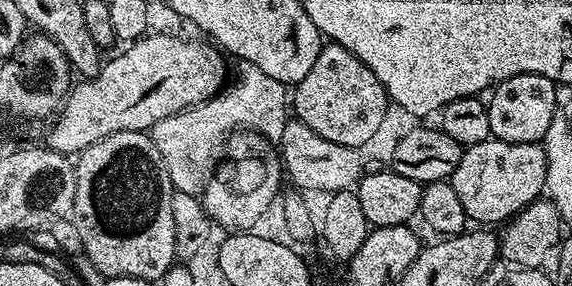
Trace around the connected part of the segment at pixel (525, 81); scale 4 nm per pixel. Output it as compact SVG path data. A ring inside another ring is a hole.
M540 74L509 76L509 80L500 82L490 91L487 102L491 138L509 144L542 143L553 120L556 89L556 82Z

